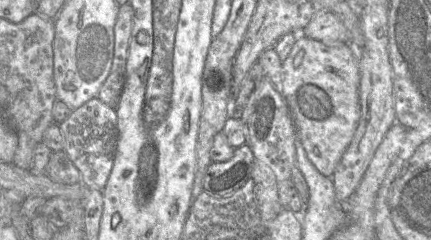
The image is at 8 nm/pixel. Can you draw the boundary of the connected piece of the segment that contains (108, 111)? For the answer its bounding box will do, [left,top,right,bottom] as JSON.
[58,97,118,190]

